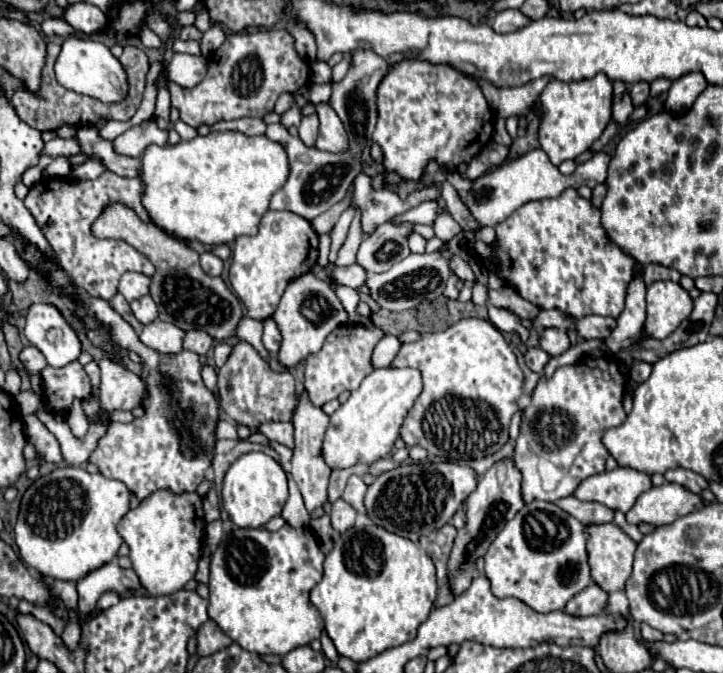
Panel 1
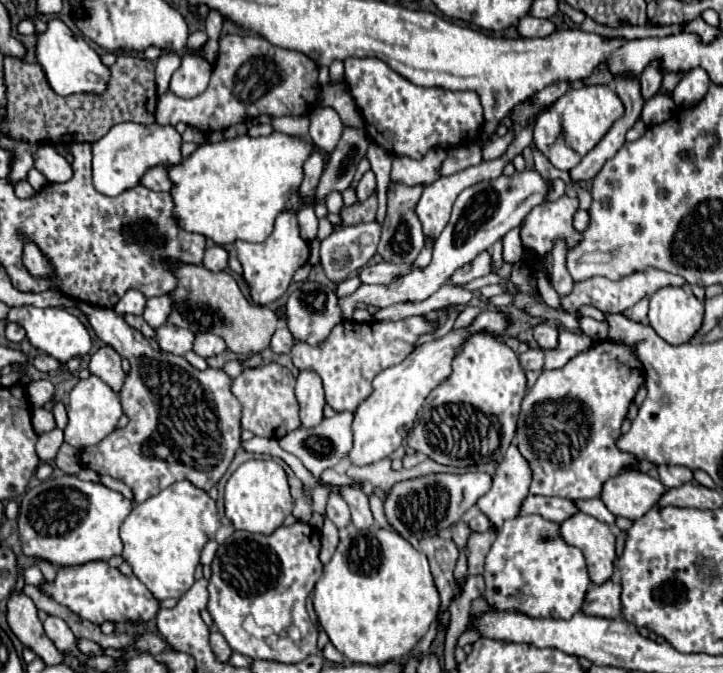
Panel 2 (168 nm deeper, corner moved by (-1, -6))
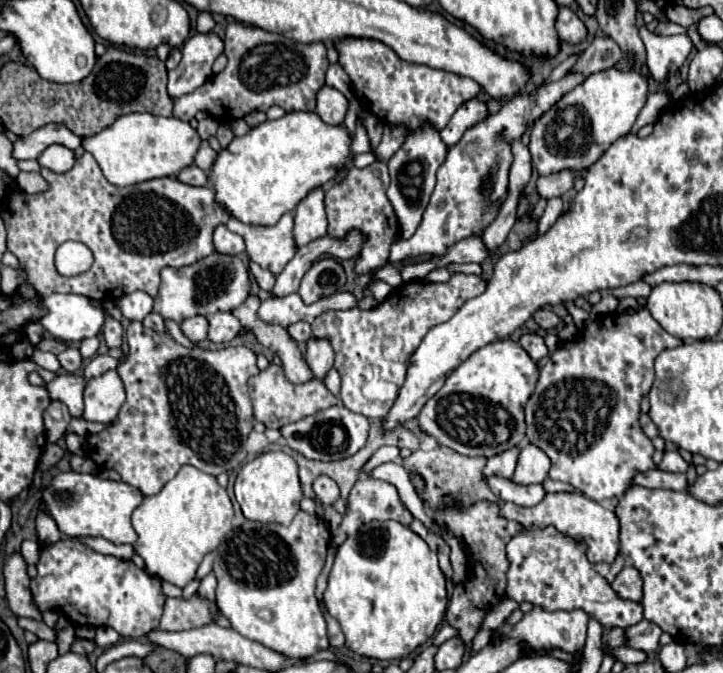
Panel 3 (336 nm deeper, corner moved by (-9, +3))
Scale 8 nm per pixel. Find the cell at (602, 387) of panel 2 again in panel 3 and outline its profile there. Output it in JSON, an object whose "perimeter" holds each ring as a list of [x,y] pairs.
{"perimeter":[[[643,307],[633,315],[611,313],[591,321],[573,341],[561,343],[557,351],[549,355],[549,361],[541,369],[539,383],[527,401],[525,419],[527,439],[543,449],[551,459],[551,479],[573,485],[579,493],[593,501],[603,501],[621,497],[629,489],[635,473],[645,473],[655,467],[651,459],[655,447],[641,429],[639,403],[653,385],[655,357],[661,351],[679,345],[683,345],[683,341],[669,335]]]}

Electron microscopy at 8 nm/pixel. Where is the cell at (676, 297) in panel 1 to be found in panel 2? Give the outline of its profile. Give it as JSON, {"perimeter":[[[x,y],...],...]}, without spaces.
{"perimeter":[[[665,286],[659,288],[653,296],[651,296],[651,304],[649,304],[649,324],[653,326],[653,330],[669,344],[677,346],[677,344],[685,344],[693,338],[693,334],[699,330],[703,320],[703,304],[693,296],[691,290],[683,290],[677,286]]]}

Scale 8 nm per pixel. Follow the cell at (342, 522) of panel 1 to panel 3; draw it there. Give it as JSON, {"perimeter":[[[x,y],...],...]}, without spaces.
{"perimeter":[[[319,475],[319,477],[313,481],[313,491],[315,491],[317,499],[319,499],[323,505],[333,505],[333,503],[339,499],[339,487],[337,487],[335,481],[331,481],[331,477],[327,477],[327,475]]]}

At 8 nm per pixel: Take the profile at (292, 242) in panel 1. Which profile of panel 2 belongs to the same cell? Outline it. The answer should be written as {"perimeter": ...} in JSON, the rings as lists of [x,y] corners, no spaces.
{"perimeter":[[[285,210],[277,216],[271,236],[261,244],[251,242],[235,242],[237,258],[243,266],[243,280],[249,288],[249,294],[257,306],[267,306],[279,300],[291,284],[291,278],[297,268],[309,262],[309,242],[301,238],[299,222],[293,212]]]}

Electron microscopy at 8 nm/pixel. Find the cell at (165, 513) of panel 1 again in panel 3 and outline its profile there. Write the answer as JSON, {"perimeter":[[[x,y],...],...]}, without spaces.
{"perimeter":[[[183,465],[177,475],[165,483],[165,487],[133,511],[133,527],[139,535],[135,553],[145,559],[145,569],[151,575],[159,575],[177,587],[185,587],[203,561],[203,557],[219,547],[223,537],[231,531],[233,505],[231,499],[209,473],[203,473],[191,465]]]}

